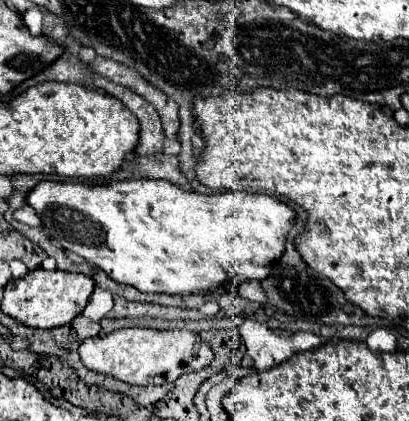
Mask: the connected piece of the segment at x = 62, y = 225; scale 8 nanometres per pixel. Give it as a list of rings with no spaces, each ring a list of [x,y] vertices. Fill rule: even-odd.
[[[140,178],[140,180],[122,180],[122,182],[110,182],[110,184],[102,184],[102,186],[88,186],[82,182],[50,182],[50,180],[42,180],[40,184],[36,184],[28,194],[26,194],[26,202],[36,210],[38,218],[42,220],[42,226],[46,226],[50,230],[50,238],[56,240],[64,250],[70,250],[78,256],[82,256],[86,262],[102,268],[110,278],[122,282],[122,284],[130,284],[134,288],[138,288],[140,292],[154,292],[154,294],[190,294],[190,292],[214,292],[220,286],[236,286],[238,282],[246,282],[246,280],[264,280],[270,272],[270,264],[278,262],[282,252],[284,252],[284,240],[288,230],[294,224],[294,212],[292,208],[288,208],[284,202],[272,198],[272,196],[264,196],[264,194],[250,194],[250,192],[224,192],[224,194],[196,194],[196,192],[184,192],[178,186],[174,186],[168,180],[148,180],[148,178]]]

